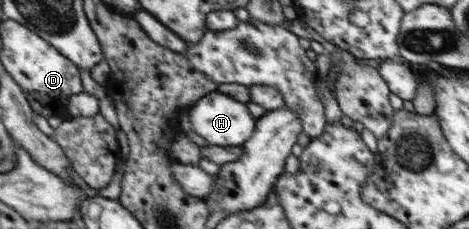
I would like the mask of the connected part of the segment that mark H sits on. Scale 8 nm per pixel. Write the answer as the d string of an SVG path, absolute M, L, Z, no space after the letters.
M218 91L209 93L195 101L194 105L188 108L188 112L193 131L203 137L208 146L242 145L247 139L250 139L257 122L257 119L254 119L248 112L248 107L244 103L240 103Z

